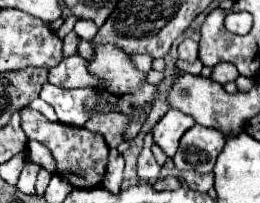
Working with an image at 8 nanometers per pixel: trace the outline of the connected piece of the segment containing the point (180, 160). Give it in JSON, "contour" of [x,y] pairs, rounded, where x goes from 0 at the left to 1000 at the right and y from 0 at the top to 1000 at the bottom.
{"contour":[[[750,611],[704,660],[696,719],[665,798],[688,837],[812,847],[858,719],[865,719],[865,670],[850,670],[842,640],[804,640],[788,621]]]}

